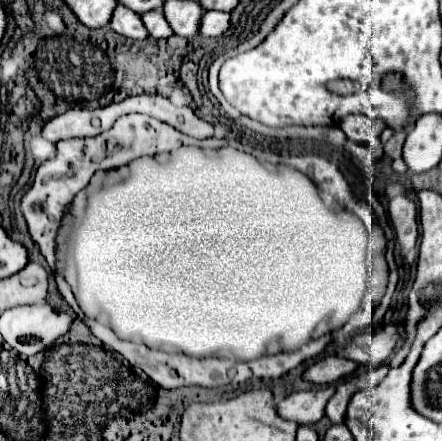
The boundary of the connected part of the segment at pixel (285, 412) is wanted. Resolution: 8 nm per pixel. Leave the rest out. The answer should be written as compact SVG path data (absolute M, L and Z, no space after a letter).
M335 385L325 389L311 389L311 391L297 391L285 397L277 411L283 419L297 421L297 423L317 423L325 415L325 405L333 397Z

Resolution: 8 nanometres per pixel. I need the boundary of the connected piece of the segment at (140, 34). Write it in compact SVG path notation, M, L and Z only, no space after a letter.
M119 5L115 9L115 15L111 19L111 29L125 35L125 37L129 37L129 39L141 39L143 41L143 39L151 37L147 27L141 21L141 15L137 15L135 11L131 11L125 5Z

